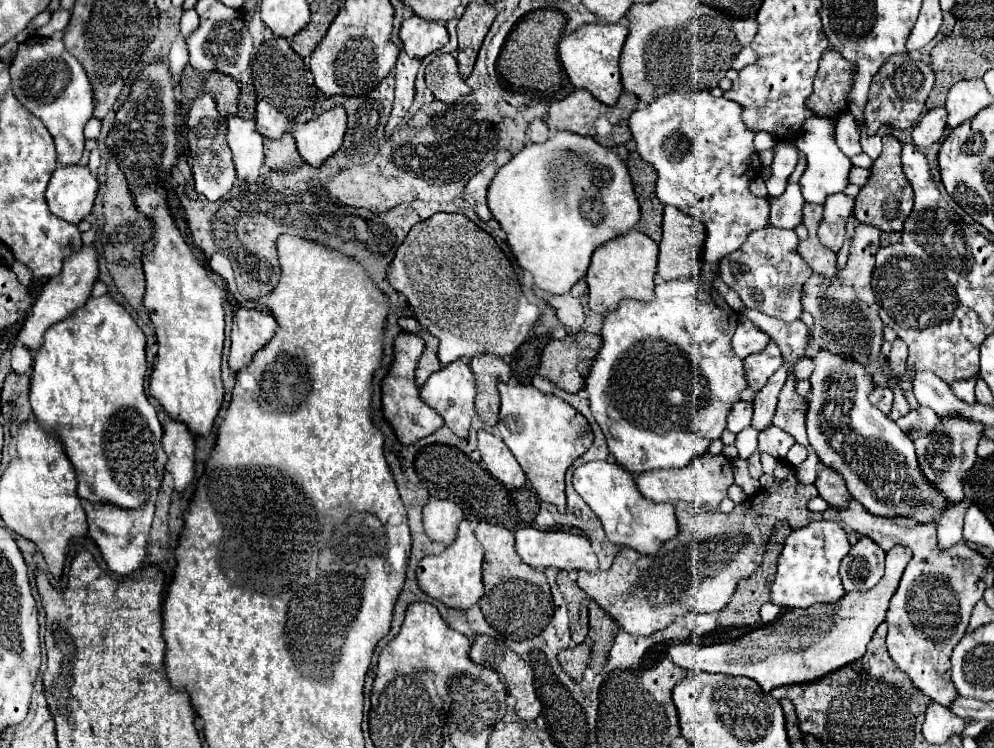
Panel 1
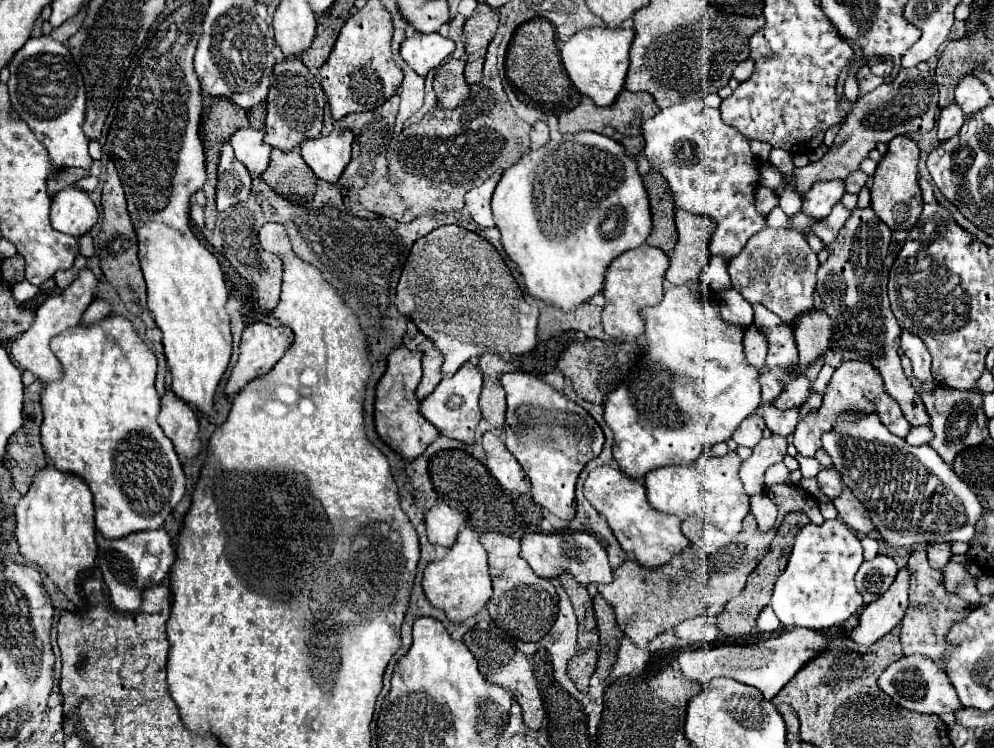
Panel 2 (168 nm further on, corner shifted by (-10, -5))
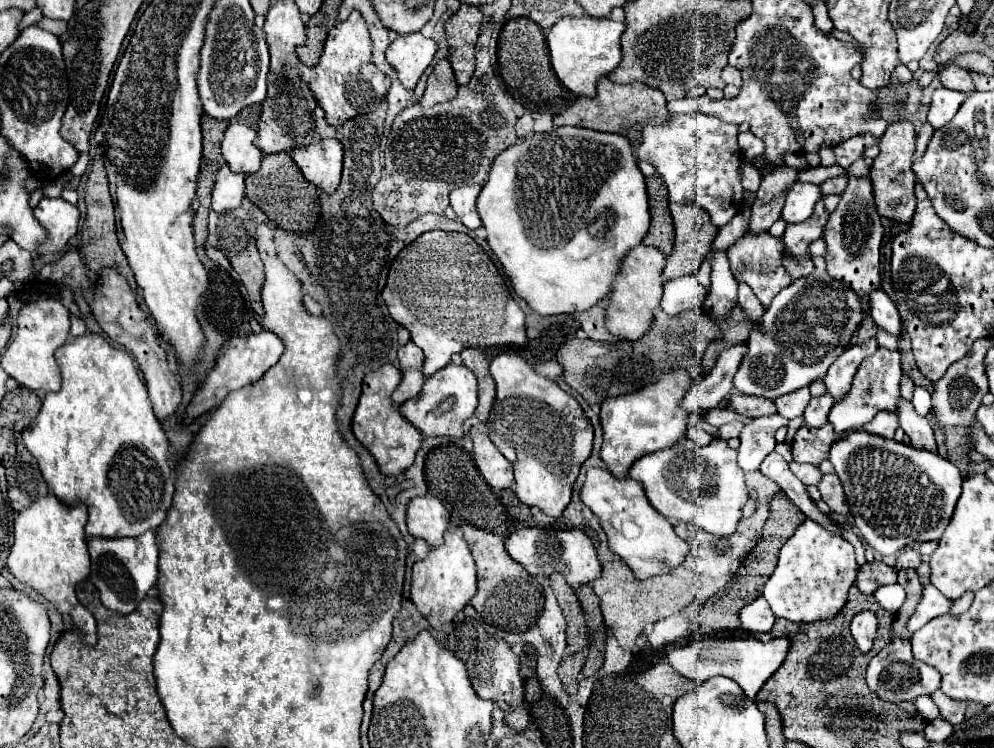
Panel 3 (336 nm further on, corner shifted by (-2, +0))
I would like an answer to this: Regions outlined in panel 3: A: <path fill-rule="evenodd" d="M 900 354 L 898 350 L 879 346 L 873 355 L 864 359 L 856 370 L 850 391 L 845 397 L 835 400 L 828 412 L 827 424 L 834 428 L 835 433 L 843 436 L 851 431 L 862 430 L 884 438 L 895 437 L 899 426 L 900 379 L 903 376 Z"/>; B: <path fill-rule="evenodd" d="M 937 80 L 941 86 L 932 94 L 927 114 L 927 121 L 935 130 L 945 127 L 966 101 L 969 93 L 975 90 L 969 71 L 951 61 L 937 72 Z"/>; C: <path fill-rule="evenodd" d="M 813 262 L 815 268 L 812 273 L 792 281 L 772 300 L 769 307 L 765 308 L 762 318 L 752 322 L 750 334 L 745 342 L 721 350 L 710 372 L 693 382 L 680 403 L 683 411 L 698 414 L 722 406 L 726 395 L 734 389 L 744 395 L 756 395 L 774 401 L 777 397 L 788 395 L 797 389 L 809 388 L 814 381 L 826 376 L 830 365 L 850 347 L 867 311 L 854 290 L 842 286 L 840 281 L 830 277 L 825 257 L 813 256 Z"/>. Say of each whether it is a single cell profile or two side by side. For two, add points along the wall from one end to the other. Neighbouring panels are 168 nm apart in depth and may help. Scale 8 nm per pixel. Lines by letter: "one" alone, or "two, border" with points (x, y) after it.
A: two, border (896, 414), (882, 410), (861, 429)
B: two, border (941, 86), (961, 90), (967, 95)
C: two, border (745, 342), (745, 352), (732, 377), (732, 386), (734, 388)

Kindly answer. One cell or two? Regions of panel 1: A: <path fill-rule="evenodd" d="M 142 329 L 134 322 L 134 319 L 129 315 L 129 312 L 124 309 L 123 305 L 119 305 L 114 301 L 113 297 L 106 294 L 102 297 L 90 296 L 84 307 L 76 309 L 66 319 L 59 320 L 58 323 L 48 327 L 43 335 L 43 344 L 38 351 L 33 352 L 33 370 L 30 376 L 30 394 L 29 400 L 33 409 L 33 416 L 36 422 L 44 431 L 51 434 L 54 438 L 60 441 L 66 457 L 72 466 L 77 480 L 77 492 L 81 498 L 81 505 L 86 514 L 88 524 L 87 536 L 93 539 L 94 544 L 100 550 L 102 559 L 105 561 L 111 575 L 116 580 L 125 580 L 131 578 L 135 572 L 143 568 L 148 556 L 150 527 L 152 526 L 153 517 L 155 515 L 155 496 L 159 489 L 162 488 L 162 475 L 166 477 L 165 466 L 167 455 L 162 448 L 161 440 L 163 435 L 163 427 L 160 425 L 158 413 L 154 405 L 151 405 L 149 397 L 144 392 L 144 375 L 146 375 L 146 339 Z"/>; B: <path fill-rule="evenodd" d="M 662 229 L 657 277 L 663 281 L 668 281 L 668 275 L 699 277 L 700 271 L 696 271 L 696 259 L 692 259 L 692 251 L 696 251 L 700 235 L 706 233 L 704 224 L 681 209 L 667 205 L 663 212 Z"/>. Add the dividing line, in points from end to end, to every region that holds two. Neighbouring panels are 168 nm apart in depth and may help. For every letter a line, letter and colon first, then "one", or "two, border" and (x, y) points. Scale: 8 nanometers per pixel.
A: two, border (81, 500), (129, 509), (139, 508), (148, 500), (153, 501)
B: one

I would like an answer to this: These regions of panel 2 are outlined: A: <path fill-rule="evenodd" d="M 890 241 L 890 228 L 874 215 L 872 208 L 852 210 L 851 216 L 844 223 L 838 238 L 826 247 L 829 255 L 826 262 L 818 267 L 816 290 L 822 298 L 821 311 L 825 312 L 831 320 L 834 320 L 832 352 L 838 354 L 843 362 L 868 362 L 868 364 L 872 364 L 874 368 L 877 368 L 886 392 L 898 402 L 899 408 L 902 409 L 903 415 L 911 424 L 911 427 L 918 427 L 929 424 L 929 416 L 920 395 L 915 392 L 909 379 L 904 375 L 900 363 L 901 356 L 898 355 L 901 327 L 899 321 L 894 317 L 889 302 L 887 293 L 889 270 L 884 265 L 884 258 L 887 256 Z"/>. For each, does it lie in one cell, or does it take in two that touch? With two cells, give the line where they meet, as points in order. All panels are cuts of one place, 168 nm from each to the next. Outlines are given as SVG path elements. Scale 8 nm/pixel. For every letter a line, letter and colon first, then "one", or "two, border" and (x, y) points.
A: one

